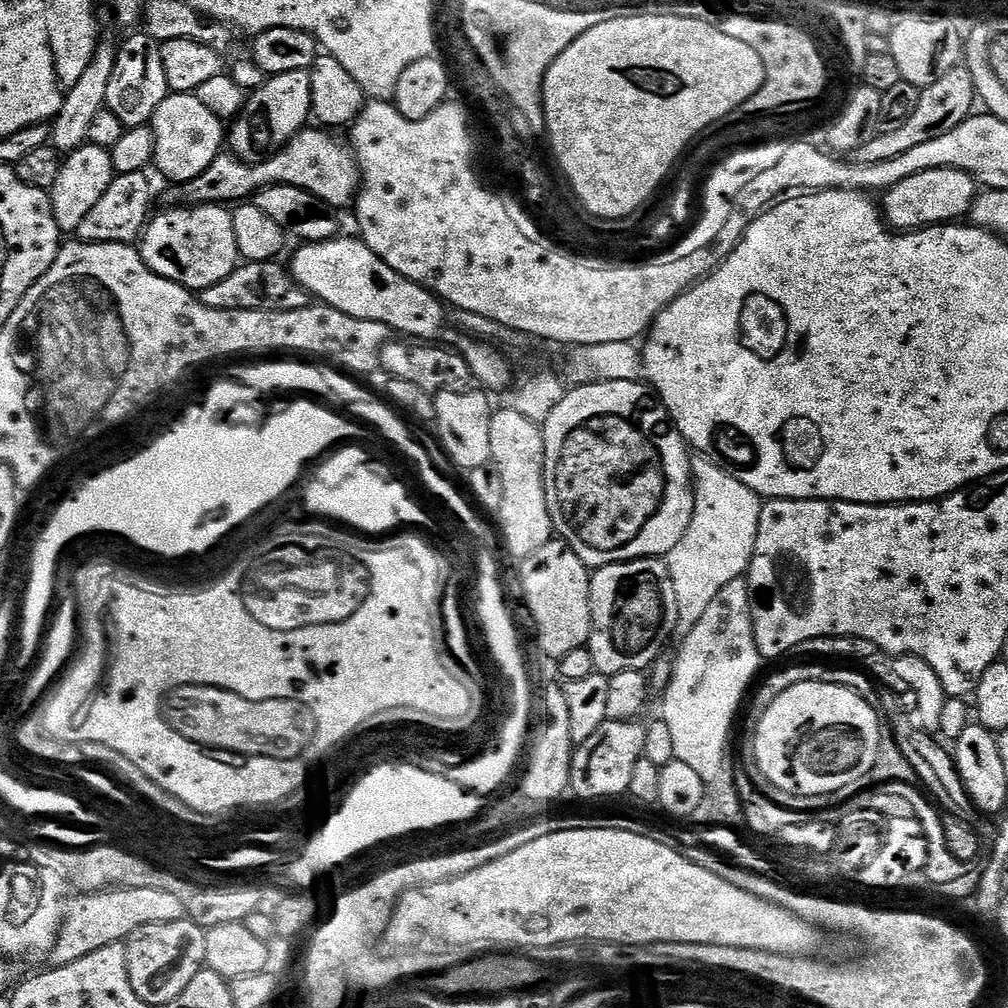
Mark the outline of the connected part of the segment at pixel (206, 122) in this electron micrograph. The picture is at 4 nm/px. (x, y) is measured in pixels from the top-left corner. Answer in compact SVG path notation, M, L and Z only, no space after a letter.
M170 94L168 95L160 109L156 111L156 118L152 121L150 125L150 135L152 138L152 155L154 157L154 168L157 168L158 171L161 172L162 175L165 176L166 179L169 180L172 184L192 184L195 182L199 176L204 176L207 174L208 171L212 168L212 163L215 162L216 159L220 156L220 147L225 147L226 144L226 136L224 140L224 128L225 125L218 119L211 111L209 111L205 101L203 99L197 98L195 95L192 94Z

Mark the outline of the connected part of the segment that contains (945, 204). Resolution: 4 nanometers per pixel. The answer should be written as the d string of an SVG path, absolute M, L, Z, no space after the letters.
M935 168L922 174L902 178L902 182L883 193L882 215L887 227L903 234L933 228L935 224L951 224L965 219L972 211L978 195L978 181L969 172L957 168Z

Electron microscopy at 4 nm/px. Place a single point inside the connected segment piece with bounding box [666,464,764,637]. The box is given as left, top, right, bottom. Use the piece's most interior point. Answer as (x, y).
(717, 549)

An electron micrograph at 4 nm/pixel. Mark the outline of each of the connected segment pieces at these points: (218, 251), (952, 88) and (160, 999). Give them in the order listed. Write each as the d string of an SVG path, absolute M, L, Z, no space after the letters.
M208 206L203 207L166 212L157 220L155 217L147 225L138 248L145 266L154 275L193 294L201 294L207 288L216 290L221 282L236 272L241 263L232 216L224 212L211 212L213 209Z
M957 66L945 72L935 80L929 88L923 89L921 101L918 102L918 108L911 115L906 126L899 130L885 132L881 131L879 136L875 136L866 146L862 146L854 154L854 160L857 164L881 164L890 158L898 158L898 154L906 154L906 150L914 150L914 146L922 146L922 142L930 142L956 126L962 126L968 117L973 115L977 107L978 97L974 78L969 74L967 67Z
M187 918L178 922L162 922L154 926L142 926L134 930L134 934L126 941L126 966L128 967L128 981L134 988L134 994L142 998L149 1006L163 1006L194 979L204 967L205 929L194 924Z

